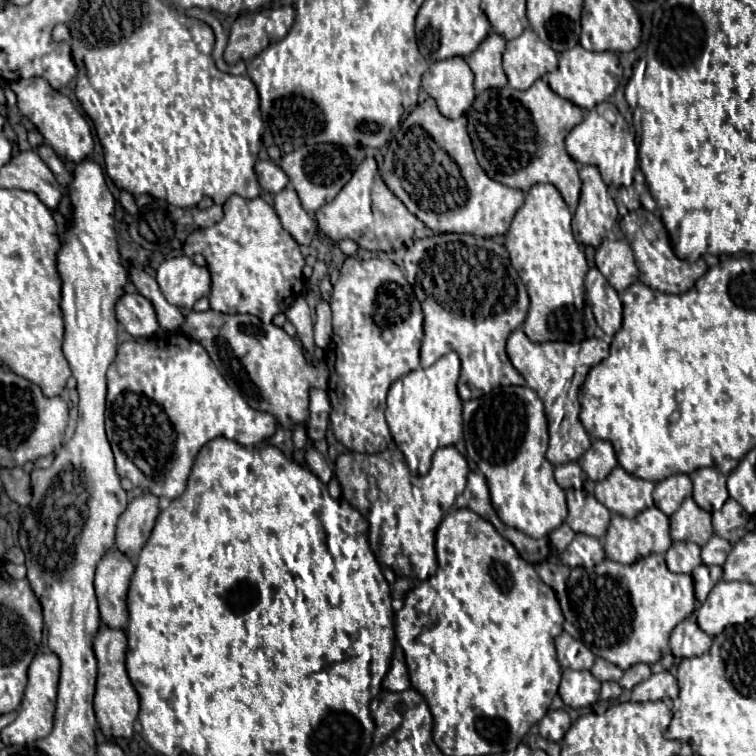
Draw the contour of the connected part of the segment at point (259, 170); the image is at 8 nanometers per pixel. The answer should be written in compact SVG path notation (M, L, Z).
M258 161L254 167L260 187L270 191L270 193L278 193L286 187L288 183L288 175L274 163L274 161Z

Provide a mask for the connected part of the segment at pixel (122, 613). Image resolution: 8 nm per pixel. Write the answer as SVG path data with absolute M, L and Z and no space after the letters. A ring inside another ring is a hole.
M116 547L108 549L96 567L96 597L100 605L102 623L114 629L124 629L128 623L126 593L134 565Z

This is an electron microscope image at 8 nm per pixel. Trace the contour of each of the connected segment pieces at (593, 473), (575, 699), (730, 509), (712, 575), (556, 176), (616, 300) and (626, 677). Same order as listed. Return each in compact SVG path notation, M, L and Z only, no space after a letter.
M596 439L592 447L578 459L578 463L592 481L604 479L618 465L612 443L602 439Z
M564 669L558 695L566 705L574 709L588 707L600 697L600 681L590 671Z
M728 499L720 511L712 513L714 533L728 539L732 545L738 543L746 533L754 531L754 517L748 515L740 503Z
M700 565L696 567L696 571L692 571L692 579L694 579L694 591L696 591L696 599L702 603L710 589L722 579L722 567L718 565Z
M538 79L528 91L516 91L512 87L486 89L476 95L468 111L468 133L474 143L474 151L480 167L488 173L490 179L500 181L508 187L528 191L536 183L552 183L564 197L570 211L576 211L580 197L580 175L576 161L566 153L565 137L583 120L583 110L572 102L556 95L546 81Z
M594 267L588 271L584 279L586 299L592 305L592 313L596 317L598 327L614 337L616 331L622 327L622 301L616 289L604 279L604 275Z
M638 663L638 665L632 665L630 669L626 669L624 675L622 675L622 679L620 679L618 683L620 683L622 689L632 689L636 683L648 679L650 675L652 675L652 673L650 673L650 667Z

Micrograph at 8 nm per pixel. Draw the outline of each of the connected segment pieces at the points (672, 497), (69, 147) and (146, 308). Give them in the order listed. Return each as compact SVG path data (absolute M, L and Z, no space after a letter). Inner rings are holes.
M678 473L678 475L670 475L664 481L656 483L654 489L654 503L660 511L664 511L666 515L672 515L686 497L692 495L692 481L688 475Z
M30 77L30 79L14 81L14 83L10 83L10 89L16 93L20 113L36 125L36 129L44 137L44 143L50 145L64 161L78 163L90 155L90 151L94 147L90 127L66 95L52 89L50 83L42 77Z
M122 293L116 303L116 319L132 337L156 337L160 325L154 307L140 293Z

